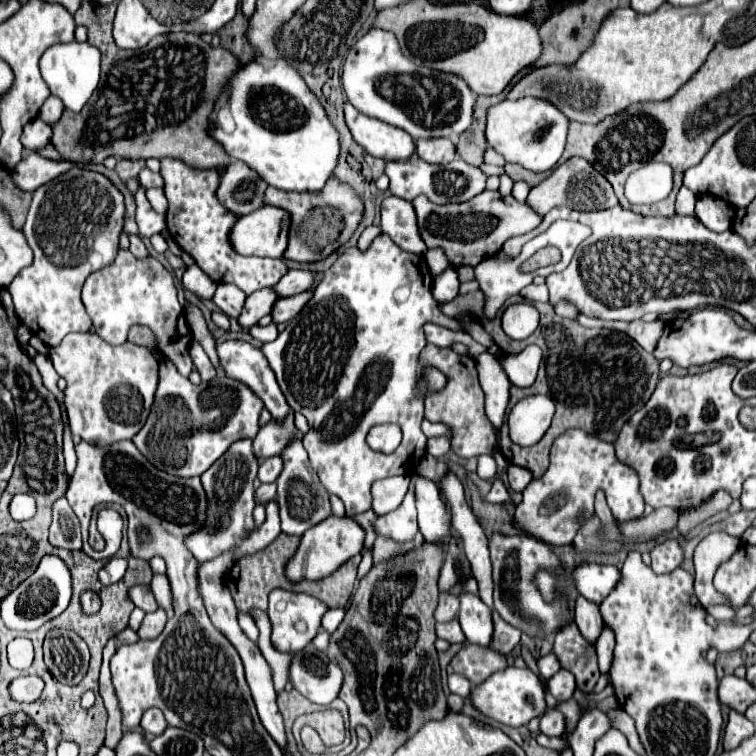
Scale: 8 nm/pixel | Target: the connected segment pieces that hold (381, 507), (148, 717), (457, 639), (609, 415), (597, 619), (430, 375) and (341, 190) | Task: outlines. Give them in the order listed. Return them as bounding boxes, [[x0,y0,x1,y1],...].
[[371,475,409,515],[141,707,167,735],[437,621,465,643],[483,303,659,479],[575,597,603,645],[419,369,447,393],[263,175,363,263]]

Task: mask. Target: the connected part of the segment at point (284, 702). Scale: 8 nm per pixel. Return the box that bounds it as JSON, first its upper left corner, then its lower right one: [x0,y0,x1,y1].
[277,689,321,733]

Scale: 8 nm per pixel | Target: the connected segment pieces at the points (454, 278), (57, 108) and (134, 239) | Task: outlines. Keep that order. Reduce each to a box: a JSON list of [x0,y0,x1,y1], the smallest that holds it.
[[431,267,461,303],[39,95,65,125],[129,235,149,257]]

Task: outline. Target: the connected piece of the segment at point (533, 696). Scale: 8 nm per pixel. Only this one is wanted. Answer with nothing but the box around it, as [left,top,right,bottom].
[469,667,547,727]

